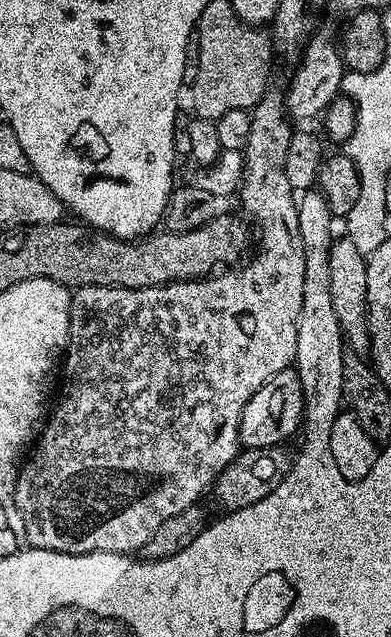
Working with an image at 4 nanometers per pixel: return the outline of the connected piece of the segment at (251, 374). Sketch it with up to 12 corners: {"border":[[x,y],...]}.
{"border":[[285,92],[251,108],[256,259],[72,291],[16,476],[28,547],[139,552],[295,364]]}

